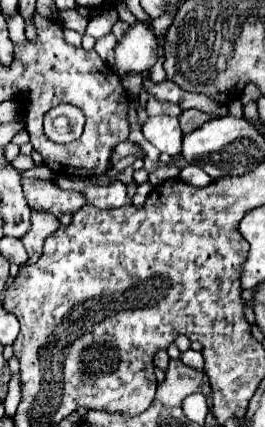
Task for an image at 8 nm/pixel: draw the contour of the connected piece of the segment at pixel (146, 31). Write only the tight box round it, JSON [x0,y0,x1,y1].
[114,22,158,76]

